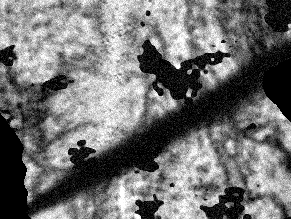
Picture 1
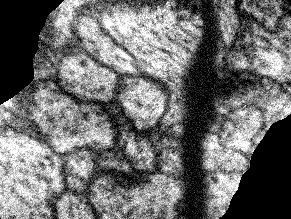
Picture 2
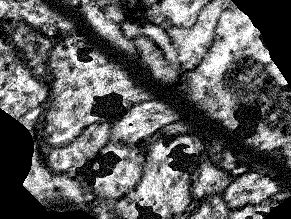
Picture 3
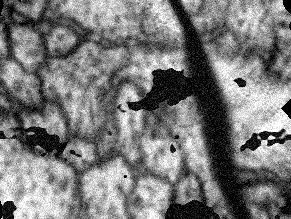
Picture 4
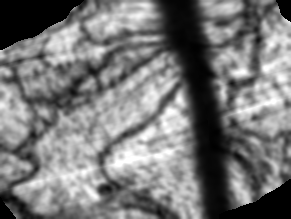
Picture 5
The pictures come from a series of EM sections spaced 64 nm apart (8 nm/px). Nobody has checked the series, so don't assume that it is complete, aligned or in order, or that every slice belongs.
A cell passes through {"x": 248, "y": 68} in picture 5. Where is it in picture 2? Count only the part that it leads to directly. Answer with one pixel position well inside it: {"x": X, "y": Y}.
{"x": 77, "y": 218}

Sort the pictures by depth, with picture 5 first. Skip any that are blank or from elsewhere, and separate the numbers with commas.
5, 4, 2, 3, 1

